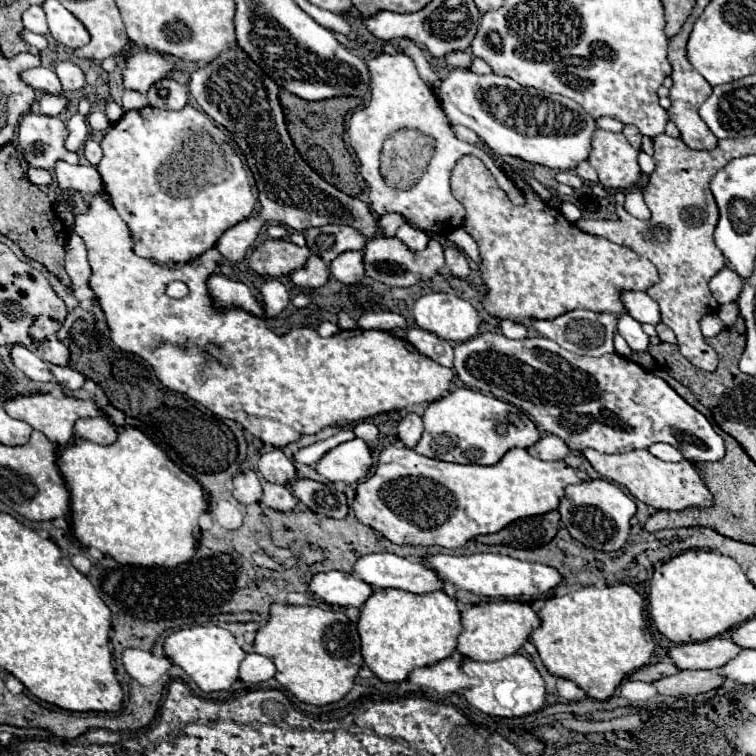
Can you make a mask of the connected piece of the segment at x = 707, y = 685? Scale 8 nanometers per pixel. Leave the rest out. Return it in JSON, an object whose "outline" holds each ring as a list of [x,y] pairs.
{"outline":[[[680,670],[674,676],[652,682],[658,694],[684,696],[684,694],[704,694],[720,688],[724,682],[718,670]]]}

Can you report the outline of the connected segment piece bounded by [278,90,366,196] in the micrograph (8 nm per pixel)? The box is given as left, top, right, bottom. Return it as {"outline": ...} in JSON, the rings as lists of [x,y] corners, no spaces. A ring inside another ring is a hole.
{"outline":[[[280,90],[278,94],[284,116],[286,116],[286,128],[290,132],[290,138],[300,152],[300,156],[318,172],[328,184],[336,186],[338,190],[350,194],[350,196],[360,196],[362,190],[366,188],[364,178],[360,176],[360,170],[348,152],[344,144],[344,116],[348,110],[356,108],[362,104],[358,98],[330,98],[330,100],[320,100],[320,102],[308,102],[302,100],[286,90]]]}

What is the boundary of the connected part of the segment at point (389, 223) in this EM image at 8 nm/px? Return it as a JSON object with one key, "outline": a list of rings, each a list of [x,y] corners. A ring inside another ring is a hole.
{"outline":[[[388,212],[380,218],[380,230],[386,234],[386,236],[394,236],[394,232],[406,224],[406,218],[402,218],[400,214],[394,214],[394,212]]]}

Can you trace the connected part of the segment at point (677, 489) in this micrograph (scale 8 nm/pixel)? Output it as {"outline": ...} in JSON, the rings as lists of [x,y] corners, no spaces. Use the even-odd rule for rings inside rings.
{"outline":[[[588,448],[584,450],[584,456],[600,476],[626,486],[636,500],[654,506],[656,510],[684,510],[690,506],[708,506],[712,502],[712,494],[688,460],[662,462],[648,450],[632,450],[626,454],[600,454]]]}

